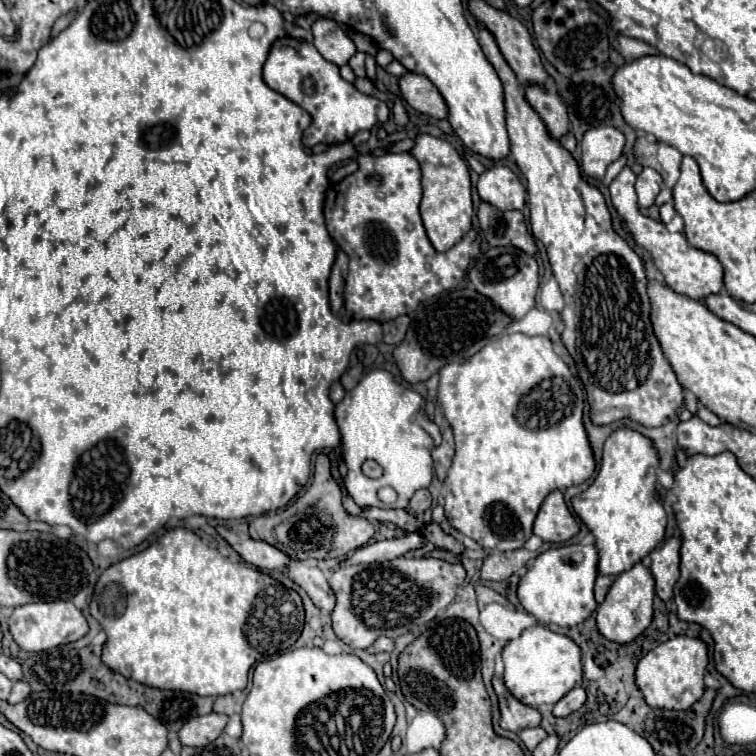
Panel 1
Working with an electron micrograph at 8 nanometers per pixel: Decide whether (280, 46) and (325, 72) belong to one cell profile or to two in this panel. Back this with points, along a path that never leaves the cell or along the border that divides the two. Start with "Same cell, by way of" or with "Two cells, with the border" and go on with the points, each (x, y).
Same cell, by way of (304, 65), (323, 69)

